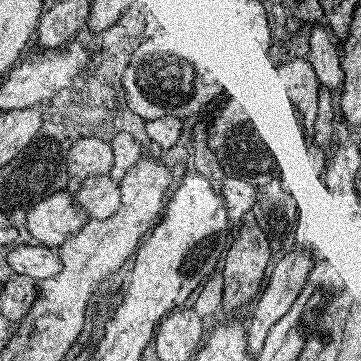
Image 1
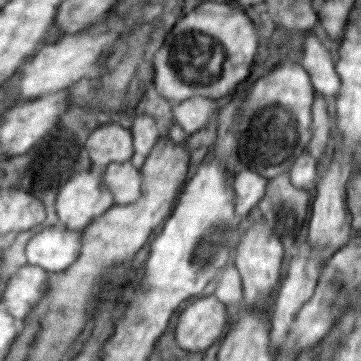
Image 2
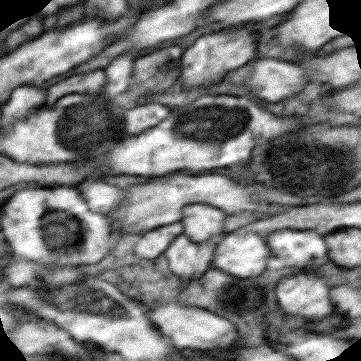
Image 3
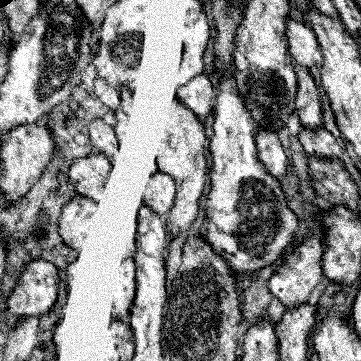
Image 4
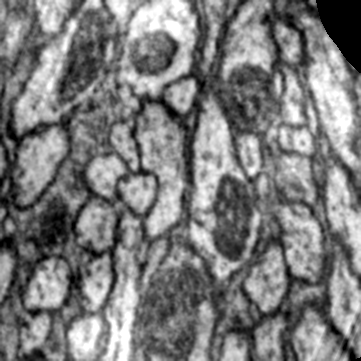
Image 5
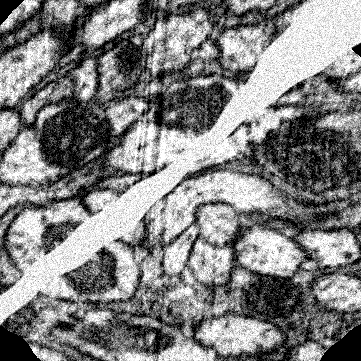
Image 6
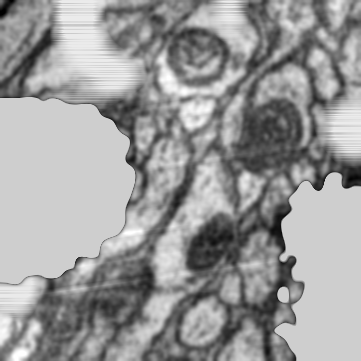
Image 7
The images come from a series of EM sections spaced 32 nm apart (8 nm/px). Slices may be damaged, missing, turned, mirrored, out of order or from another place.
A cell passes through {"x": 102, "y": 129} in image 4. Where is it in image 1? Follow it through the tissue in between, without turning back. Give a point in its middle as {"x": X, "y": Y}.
{"x": 127, "y": 151}

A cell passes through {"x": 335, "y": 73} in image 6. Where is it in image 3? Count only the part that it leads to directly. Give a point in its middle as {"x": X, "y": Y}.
{"x": 340, "y": 69}

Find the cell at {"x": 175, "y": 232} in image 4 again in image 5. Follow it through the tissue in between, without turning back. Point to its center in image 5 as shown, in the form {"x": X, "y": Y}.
{"x": 161, "y": 137}

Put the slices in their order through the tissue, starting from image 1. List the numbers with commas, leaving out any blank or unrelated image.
1, 2, 7, 6, 3, 5, 4

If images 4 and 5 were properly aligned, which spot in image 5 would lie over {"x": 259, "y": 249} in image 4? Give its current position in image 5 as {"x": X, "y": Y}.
{"x": 234, "y": 248}

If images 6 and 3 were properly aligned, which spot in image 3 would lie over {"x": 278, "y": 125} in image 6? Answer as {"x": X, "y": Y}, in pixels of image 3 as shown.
{"x": 281, "y": 136}

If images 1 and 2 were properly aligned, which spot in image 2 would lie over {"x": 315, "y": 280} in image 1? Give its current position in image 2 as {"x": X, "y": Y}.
{"x": 335, "y": 267}

